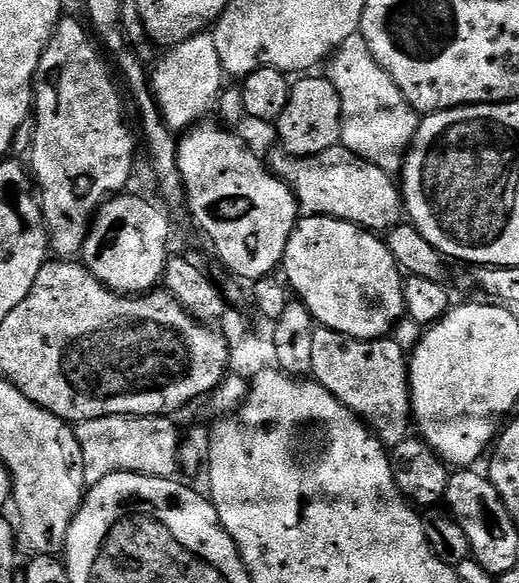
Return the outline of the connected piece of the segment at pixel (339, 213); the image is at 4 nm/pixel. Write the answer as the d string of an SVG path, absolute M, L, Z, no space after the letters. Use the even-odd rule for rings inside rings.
M347 148L324 150L318 156L287 156L275 150L268 156L268 167L294 192L303 213L330 216L333 220L346 220L358 228L375 234L389 233L404 220L404 197L391 173L380 170L367 160L361 160Z

